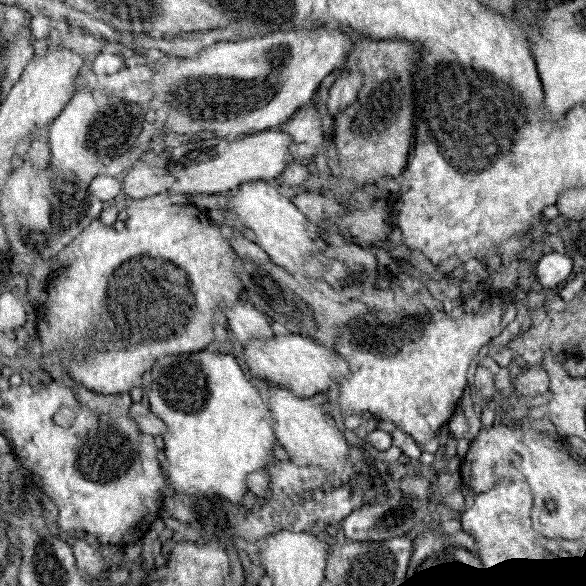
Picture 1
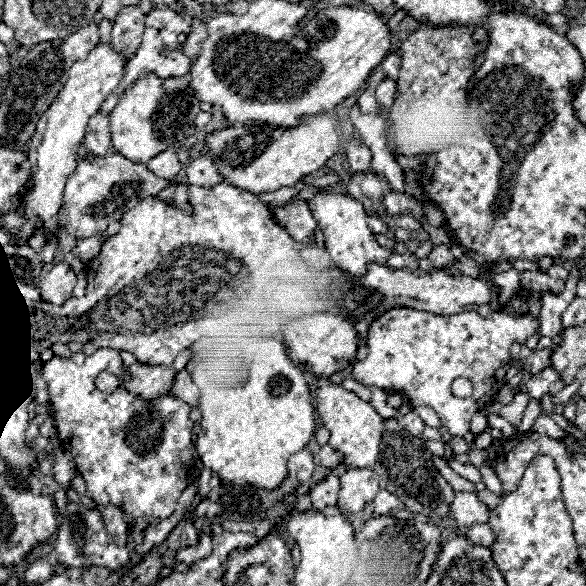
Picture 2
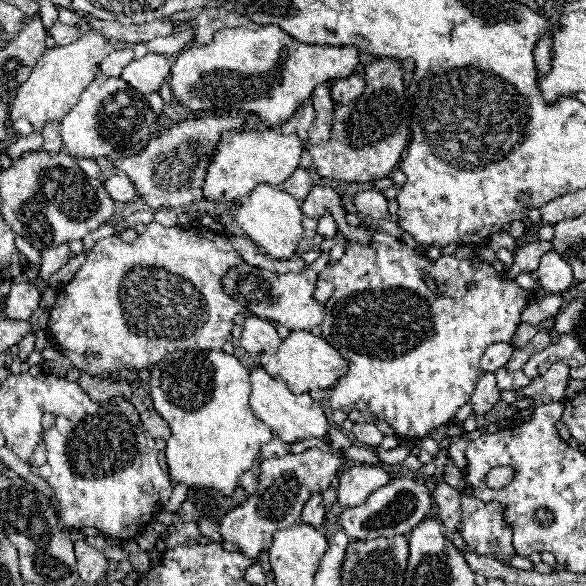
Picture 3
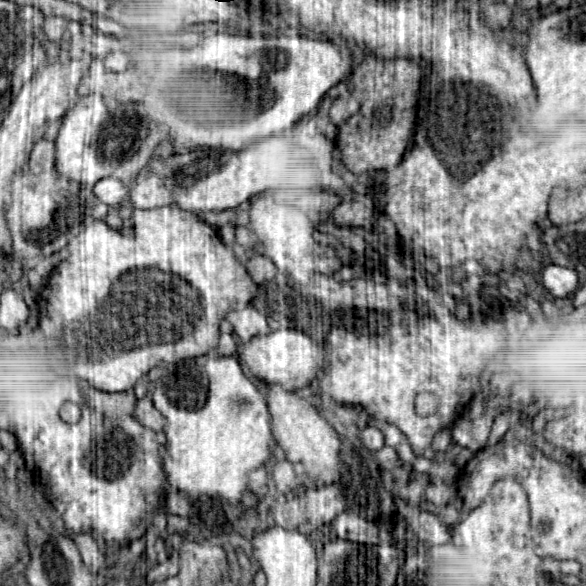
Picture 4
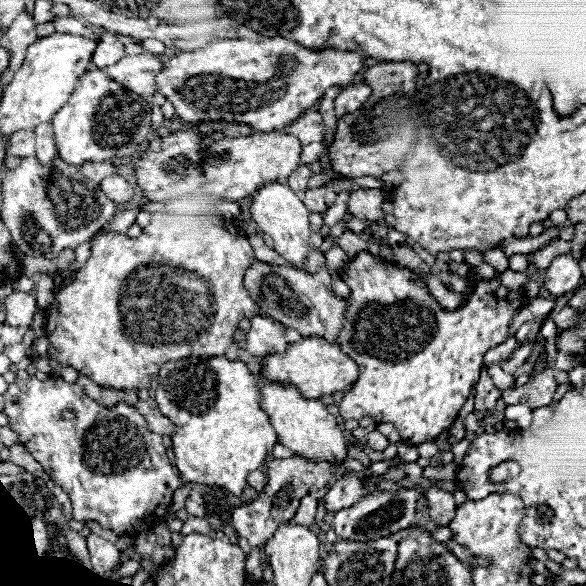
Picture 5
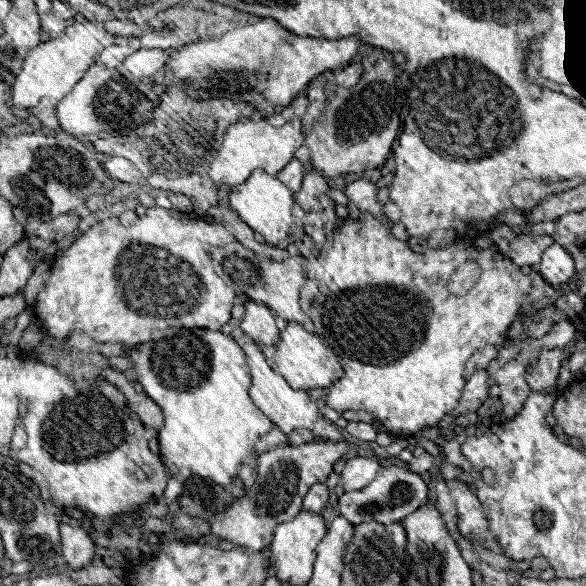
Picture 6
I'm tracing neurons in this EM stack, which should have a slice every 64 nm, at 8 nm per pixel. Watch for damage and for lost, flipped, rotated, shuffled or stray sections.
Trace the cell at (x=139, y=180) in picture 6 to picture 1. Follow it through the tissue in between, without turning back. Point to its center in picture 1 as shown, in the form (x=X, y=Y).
(x=108, y=189)

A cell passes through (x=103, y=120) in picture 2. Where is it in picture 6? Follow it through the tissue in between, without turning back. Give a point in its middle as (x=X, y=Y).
(x=46, y=112)

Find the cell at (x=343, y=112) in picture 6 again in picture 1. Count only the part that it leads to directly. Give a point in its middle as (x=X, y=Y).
(x=374, y=138)

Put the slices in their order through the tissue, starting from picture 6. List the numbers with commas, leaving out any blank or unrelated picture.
6, 3, 5, 1, 4, 2

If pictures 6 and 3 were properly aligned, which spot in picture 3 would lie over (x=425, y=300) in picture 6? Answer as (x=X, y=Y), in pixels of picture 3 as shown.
(x=434, y=300)

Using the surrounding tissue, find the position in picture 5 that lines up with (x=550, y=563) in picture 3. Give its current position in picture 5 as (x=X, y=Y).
(x=552, y=558)

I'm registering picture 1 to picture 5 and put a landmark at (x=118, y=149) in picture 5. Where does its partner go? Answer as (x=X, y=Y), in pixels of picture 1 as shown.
(x=109, y=150)

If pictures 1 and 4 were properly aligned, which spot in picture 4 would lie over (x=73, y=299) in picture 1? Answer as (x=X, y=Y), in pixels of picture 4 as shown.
(x=76, y=296)

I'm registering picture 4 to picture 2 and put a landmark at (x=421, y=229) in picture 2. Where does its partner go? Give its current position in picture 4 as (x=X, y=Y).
(x=370, y=240)

